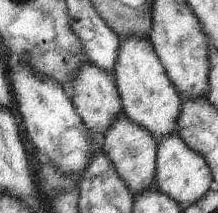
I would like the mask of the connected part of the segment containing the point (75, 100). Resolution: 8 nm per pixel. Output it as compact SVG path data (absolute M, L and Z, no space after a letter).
M89 61L79 68L75 78L68 83L67 90L70 93L69 98L75 106L77 115L81 118L86 128L97 132L99 135L104 135L107 132L107 128L111 126L111 122L115 122L117 116L124 114L114 78L109 76L107 72L103 72L101 68L93 66Z

